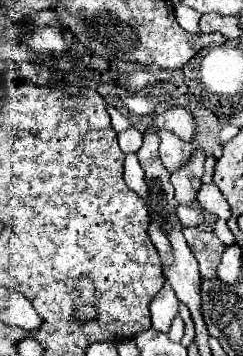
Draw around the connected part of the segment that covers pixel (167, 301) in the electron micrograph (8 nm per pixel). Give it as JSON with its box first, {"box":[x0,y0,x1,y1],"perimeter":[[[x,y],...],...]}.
{"box":[150,283,178,333],"perimeter":[[[168,283],[156,295],[156,301],[150,303],[150,313],[152,313],[152,327],[156,331],[168,333],[172,319],[178,315],[178,299],[172,293],[172,289],[170,289]]]}

